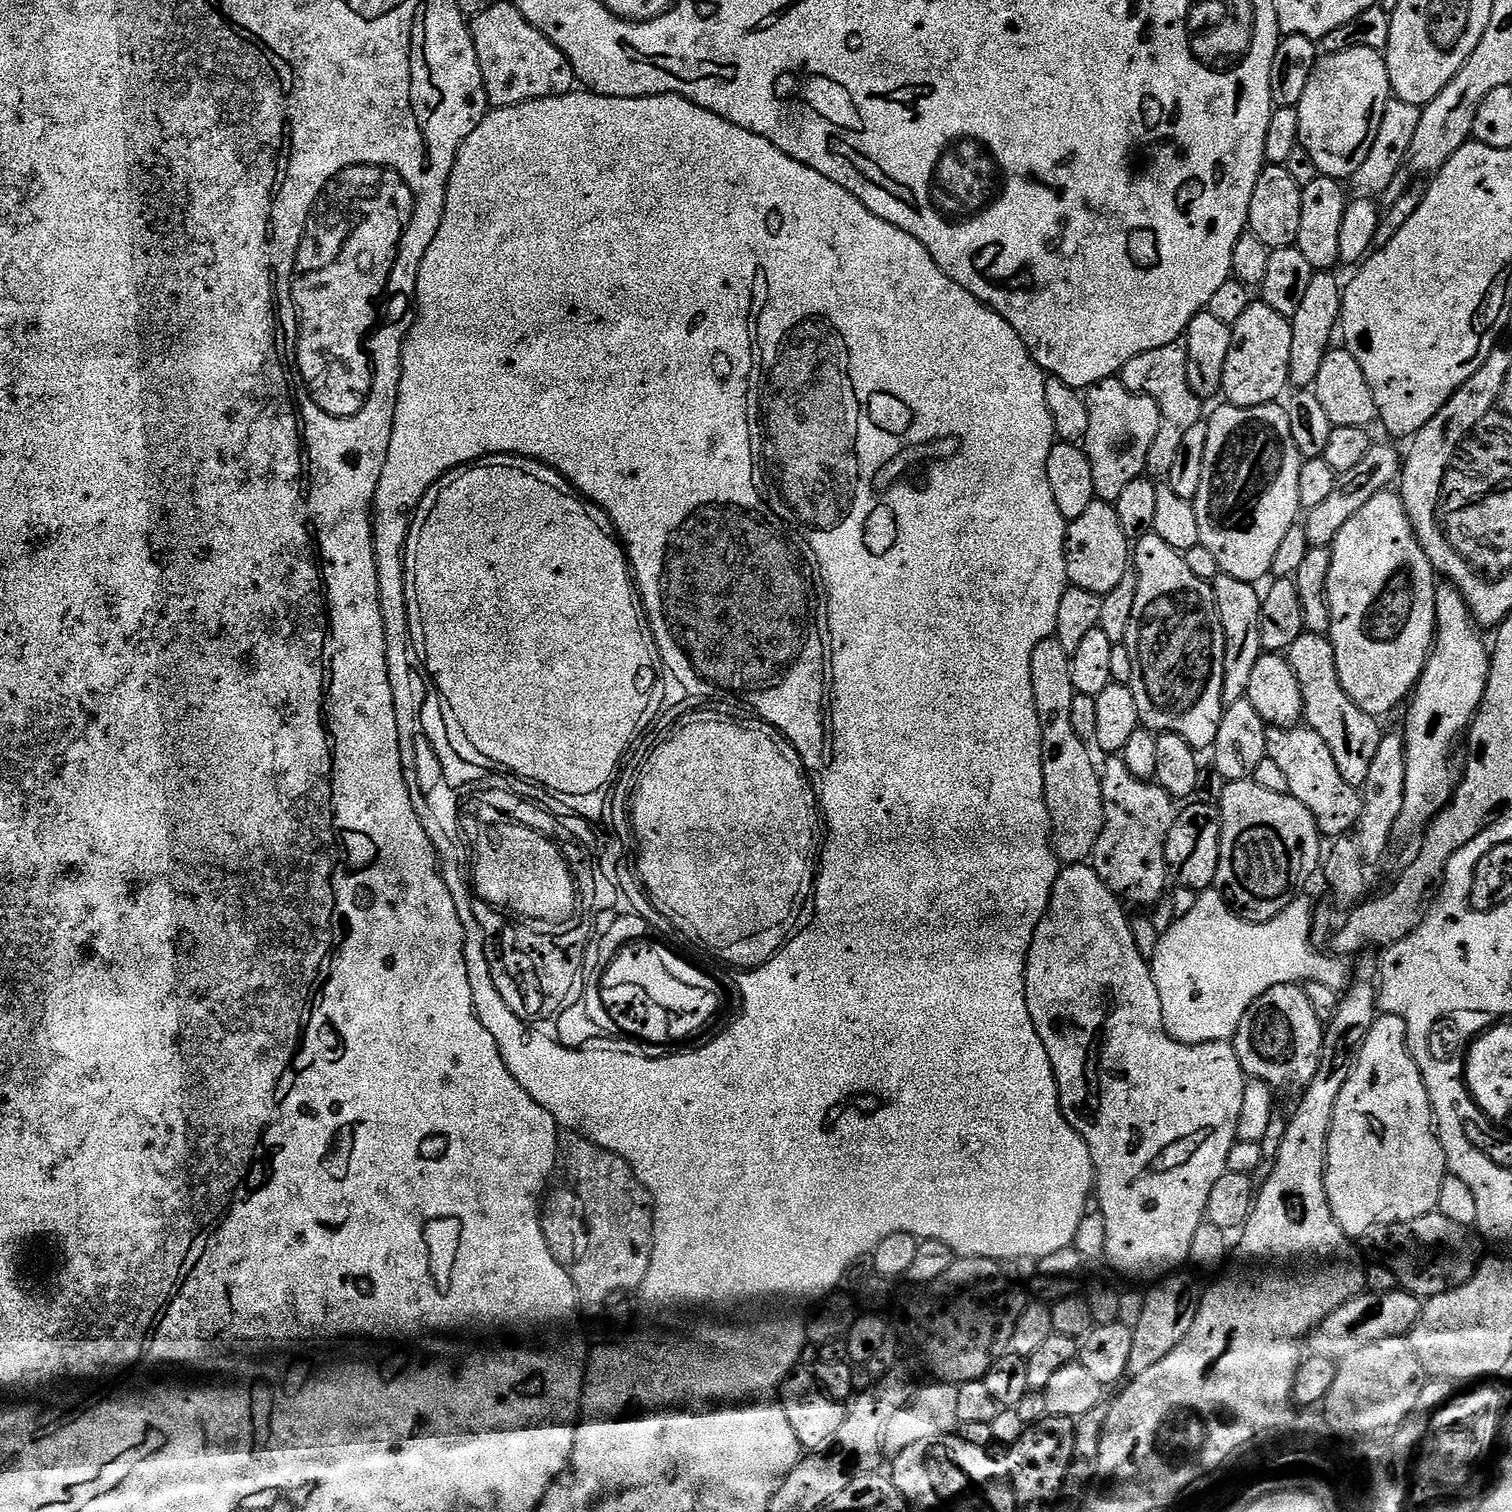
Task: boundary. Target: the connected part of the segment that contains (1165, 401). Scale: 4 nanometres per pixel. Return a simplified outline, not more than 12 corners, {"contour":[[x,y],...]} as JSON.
{"contour":[[1181,338],[1120,373],[1160,410],[1145,475],[1167,479],[1183,437],[1204,416]]}

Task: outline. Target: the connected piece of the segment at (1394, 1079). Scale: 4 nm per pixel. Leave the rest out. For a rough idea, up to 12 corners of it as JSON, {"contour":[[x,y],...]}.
{"contour":[[1381,1013],[1324,1166],[1349,1238],[1437,1211],[1448,1163],[1401,1016]]}

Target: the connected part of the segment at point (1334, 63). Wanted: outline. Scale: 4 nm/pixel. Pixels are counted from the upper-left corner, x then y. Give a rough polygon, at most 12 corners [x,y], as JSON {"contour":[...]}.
{"contour":[[1321,55],[1298,110],[1321,176],[1366,162],[1392,96],[1387,59]]}

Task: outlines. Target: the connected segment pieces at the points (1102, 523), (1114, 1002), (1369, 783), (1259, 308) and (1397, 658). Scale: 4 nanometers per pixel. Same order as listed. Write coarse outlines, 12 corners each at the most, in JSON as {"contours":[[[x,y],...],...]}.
{"contours":[[[1111,503],[1068,524],[1073,588],[1103,596],[1130,570],[1130,542]],[[1061,867],[1026,1006],[1104,1256],[1188,1260],[1246,1077],[1183,1044],[1120,897]],[[1399,731],[1381,735],[1362,789],[1354,837],[1380,860],[1406,790]],[[1254,302],[1231,325],[1220,383],[1239,408],[1290,384],[1292,325]],[[1395,491],[1334,538],[1342,690],[1384,718],[1436,634],[1438,573]]]}

